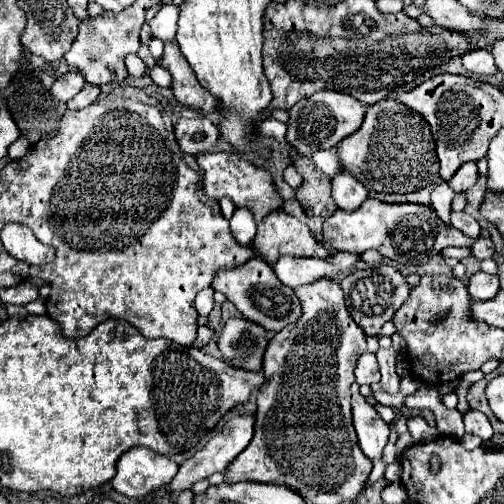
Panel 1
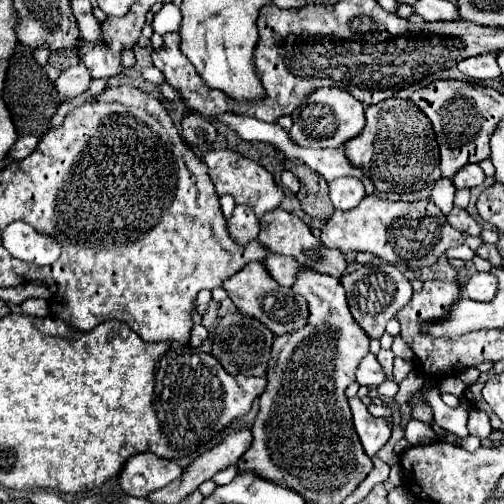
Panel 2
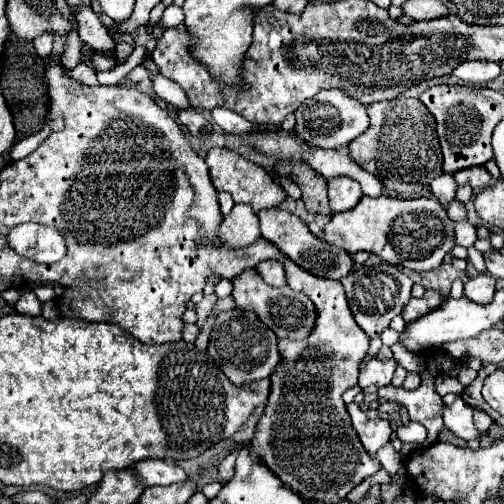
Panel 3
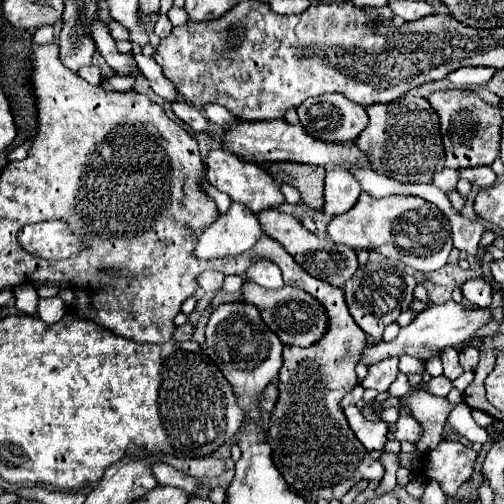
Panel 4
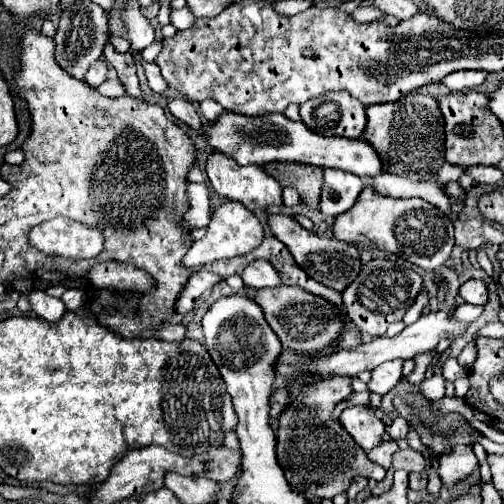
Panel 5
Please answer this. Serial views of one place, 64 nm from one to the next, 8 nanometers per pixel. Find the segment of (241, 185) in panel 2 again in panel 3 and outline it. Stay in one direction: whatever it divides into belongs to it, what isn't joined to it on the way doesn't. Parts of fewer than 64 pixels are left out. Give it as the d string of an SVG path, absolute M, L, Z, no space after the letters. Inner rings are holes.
M212 148L208 154L206 154L206 164L210 168L210 180L214 184L214 188L220 192L230 192L234 202L240 202L240 204L248 204L252 206L254 212L260 212L260 210L266 210L266 208L276 208L280 202L286 200L286 194L284 190L272 180L272 176L256 166L254 162L242 158L238 152L232 152L228 148Z

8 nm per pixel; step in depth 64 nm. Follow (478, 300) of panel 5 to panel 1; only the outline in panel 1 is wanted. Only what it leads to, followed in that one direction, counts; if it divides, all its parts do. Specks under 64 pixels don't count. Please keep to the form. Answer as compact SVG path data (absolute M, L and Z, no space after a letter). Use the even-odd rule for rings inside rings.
M476 272L468 280L468 294L472 300L490 300L498 292L498 276L486 274L486 272Z

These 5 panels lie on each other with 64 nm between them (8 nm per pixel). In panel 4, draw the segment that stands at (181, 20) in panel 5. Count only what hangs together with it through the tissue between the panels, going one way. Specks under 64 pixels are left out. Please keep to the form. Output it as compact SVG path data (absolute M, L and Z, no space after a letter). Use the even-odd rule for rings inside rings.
M172 6L168 12L168 20L172 22L172 26L184 26L188 22L188 14L184 12L184 8Z

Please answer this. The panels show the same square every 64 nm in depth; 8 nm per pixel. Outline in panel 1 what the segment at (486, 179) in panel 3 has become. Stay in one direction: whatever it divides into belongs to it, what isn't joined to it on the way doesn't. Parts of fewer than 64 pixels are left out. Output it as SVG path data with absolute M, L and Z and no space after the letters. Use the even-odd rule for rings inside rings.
M468 162L468 164L462 164L458 168L458 172L450 178L450 186L454 192L466 192L468 188L472 188L480 178L480 172L478 172L478 166L476 162Z

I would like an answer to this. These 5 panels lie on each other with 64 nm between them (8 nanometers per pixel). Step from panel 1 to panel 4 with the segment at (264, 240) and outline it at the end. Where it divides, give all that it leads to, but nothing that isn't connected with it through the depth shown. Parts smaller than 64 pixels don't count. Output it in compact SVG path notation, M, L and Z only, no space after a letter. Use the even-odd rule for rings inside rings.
M264 210L258 214L258 220L260 220L264 234L278 240L286 248L286 252L290 252L290 256L312 276L316 276L336 288L344 288L346 280L350 280L354 276L354 272L358 270L358 260L356 260L354 248L348 248L344 244L332 244L330 238L320 238L320 236L308 232L294 216L278 212L278 210Z

